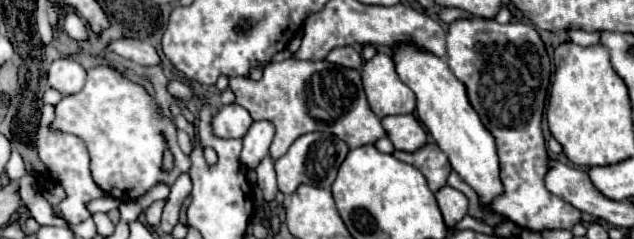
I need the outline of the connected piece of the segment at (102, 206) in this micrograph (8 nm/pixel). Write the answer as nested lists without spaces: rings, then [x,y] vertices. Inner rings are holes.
[[[108,196],[108,198],[100,198],[100,200],[90,202],[88,210],[90,210],[92,214],[94,214],[94,212],[108,212],[108,210],[112,210],[112,208],[118,208],[120,203],[120,200]]]

